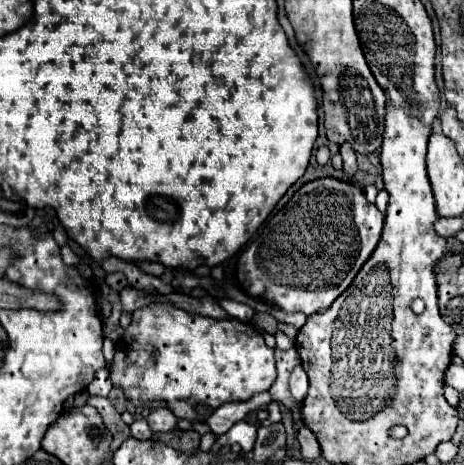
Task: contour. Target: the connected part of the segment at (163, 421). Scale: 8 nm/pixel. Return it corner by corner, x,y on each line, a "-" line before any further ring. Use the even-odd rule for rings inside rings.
167,408
151,410
151,414
147,416
147,422
149,422
149,426
151,426
153,432
169,432
169,430
177,428
177,418

